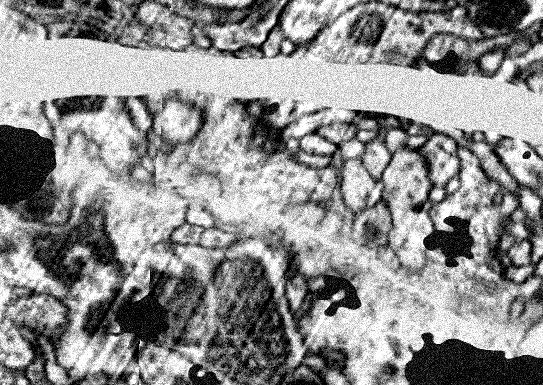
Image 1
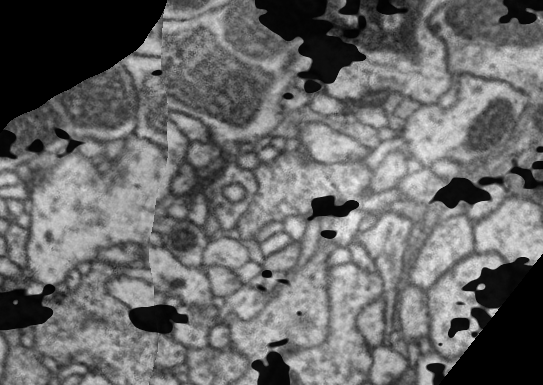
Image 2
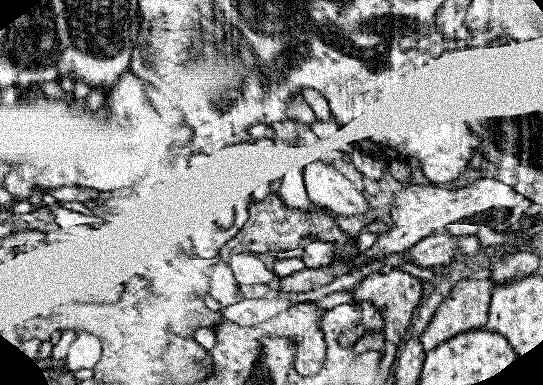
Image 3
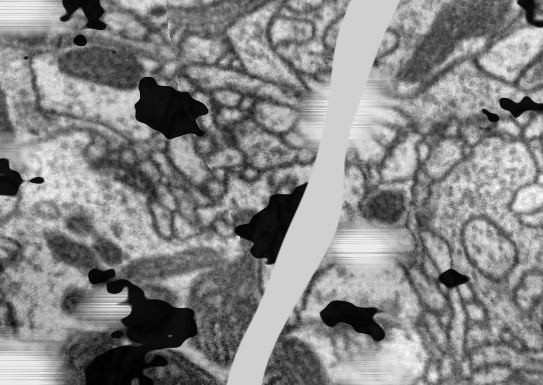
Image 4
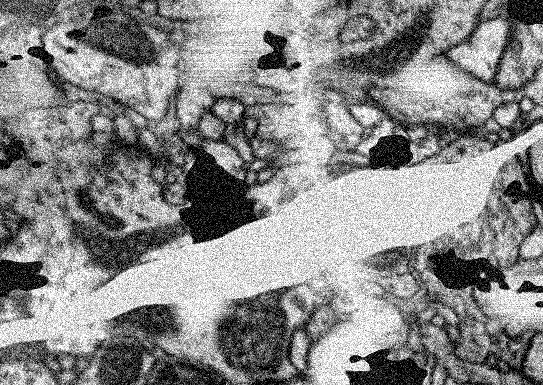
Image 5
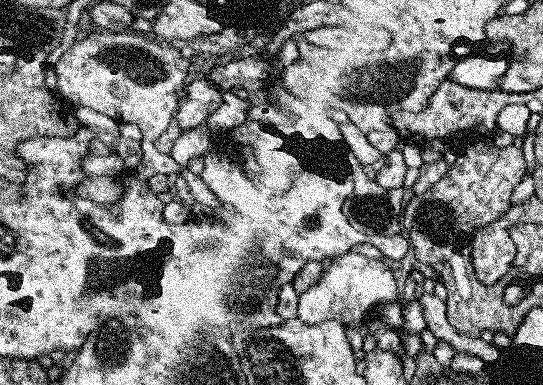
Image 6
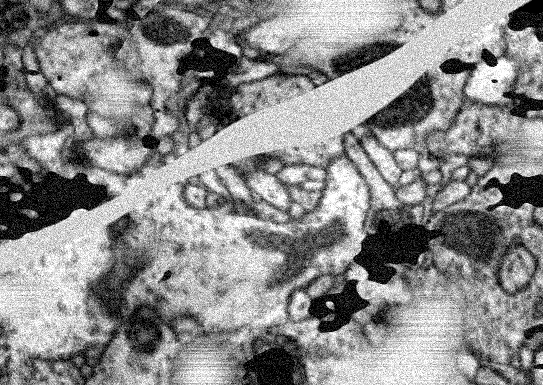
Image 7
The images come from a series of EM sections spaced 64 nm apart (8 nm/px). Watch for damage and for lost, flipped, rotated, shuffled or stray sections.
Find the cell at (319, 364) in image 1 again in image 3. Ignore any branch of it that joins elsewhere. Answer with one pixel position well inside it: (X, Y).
(95, 100)

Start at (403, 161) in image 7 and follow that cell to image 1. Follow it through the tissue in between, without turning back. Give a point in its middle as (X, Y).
(354, 149)

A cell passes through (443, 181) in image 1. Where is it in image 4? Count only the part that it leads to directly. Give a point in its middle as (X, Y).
(447, 153)

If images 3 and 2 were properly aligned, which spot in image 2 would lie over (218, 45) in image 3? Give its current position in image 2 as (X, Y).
(231, 83)

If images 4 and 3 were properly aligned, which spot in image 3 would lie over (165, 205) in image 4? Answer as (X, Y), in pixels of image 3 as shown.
(331, 125)

